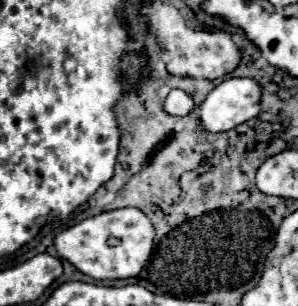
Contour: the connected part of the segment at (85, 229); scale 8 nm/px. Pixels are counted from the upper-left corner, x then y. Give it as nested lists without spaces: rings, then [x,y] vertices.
[[[120,208],[82,220],[80,224],[60,232],[54,242],[62,258],[68,256],[68,260],[82,270],[82,274],[94,280],[132,278],[142,272],[152,254],[154,226],[138,208]]]

